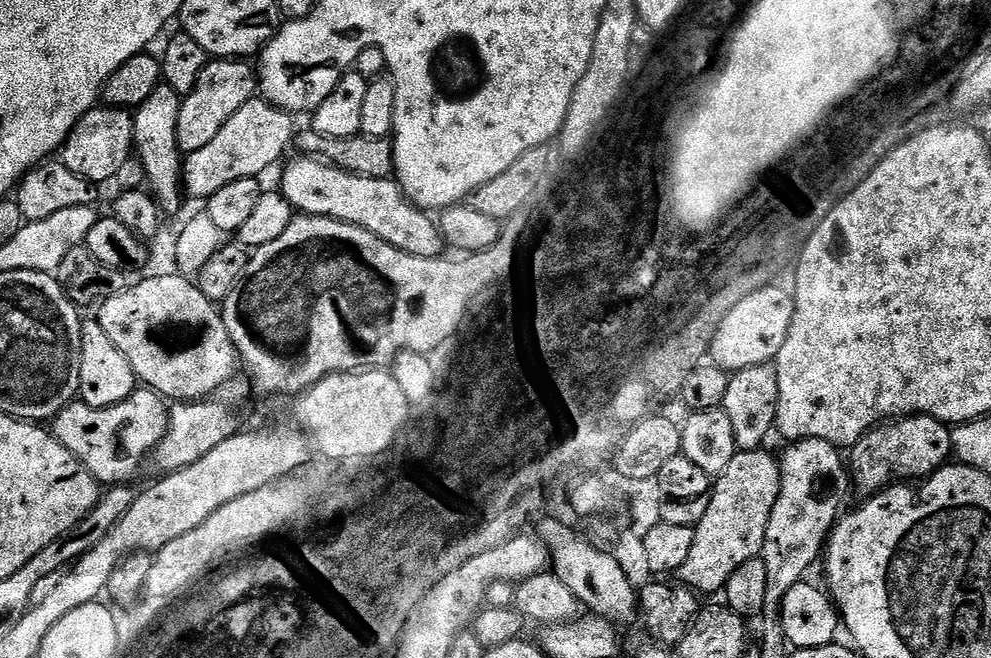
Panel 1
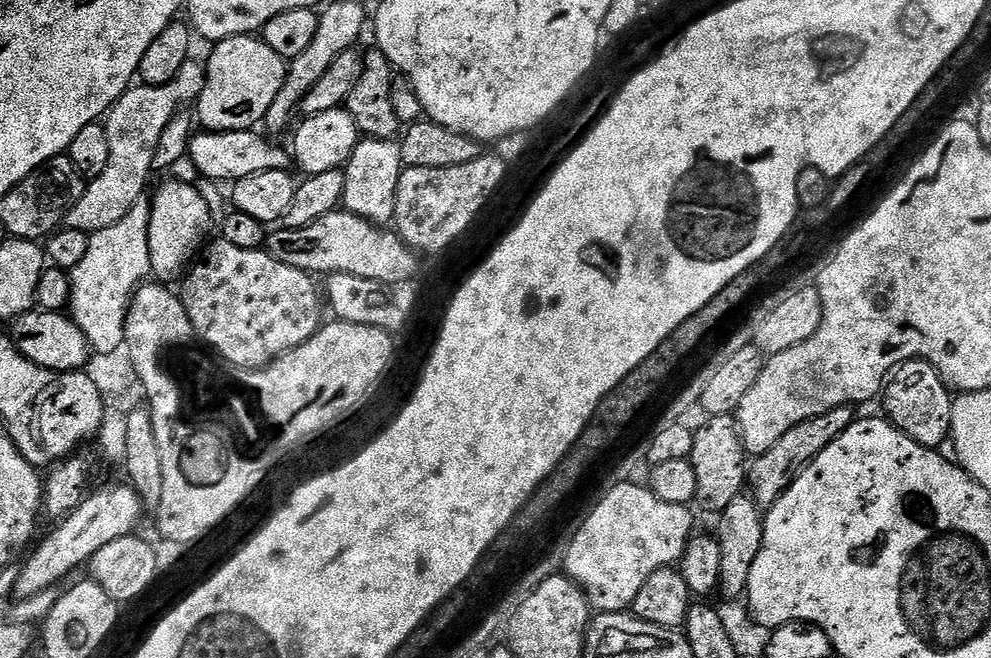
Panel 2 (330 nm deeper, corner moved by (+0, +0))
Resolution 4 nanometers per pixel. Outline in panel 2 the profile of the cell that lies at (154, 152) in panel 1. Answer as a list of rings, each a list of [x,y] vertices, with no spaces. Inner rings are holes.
[[[178,180],[164,183],[155,198],[152,198],[151,206],[149,235],[151,273],[159,283],[174,284],[174,281],[177,283],[183,277],[185,270],[193,261],[199,249],[200,239],[213,227],[209,206],[195,185],[190,186]]]

